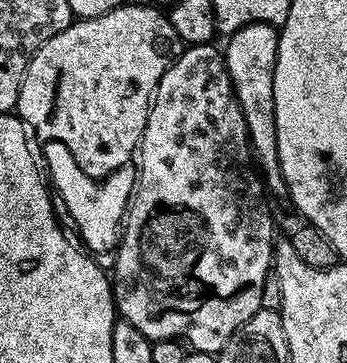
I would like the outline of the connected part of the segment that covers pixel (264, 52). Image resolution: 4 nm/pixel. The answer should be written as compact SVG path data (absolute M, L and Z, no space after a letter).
M245 24L240 30L229 33L230 40L224 47L226 69L234 87L244 122L250 135L250 151L265 187L280 198L286 196L286 183L280 170L280 158L276 146L276 102L274 101L274 71L278 57L279 29L273 24Z

